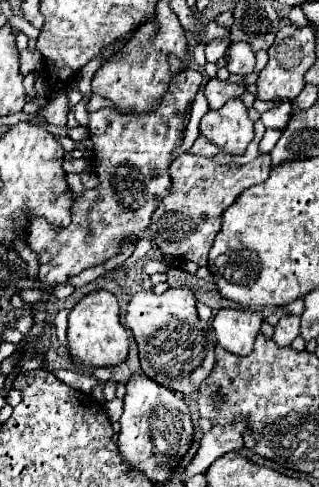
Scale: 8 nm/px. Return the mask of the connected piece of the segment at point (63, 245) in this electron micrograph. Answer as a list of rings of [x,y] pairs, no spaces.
[[[182,70],[170,82],[158,108],[148,114],[124,116],[112,108],[90,112],[88,132],[94,142],[92,162],[100,184],[94,190],[86,190],[80,198],[76,196],[72,206],[72,224],[68,228],[54,228],[44,218],[32,216],[32,224],[28,226],[28,244],[42,264],[38,290],[52,294],[54,286],[64,284],[70,276],[116,256],[120,242],[130,236],[140,236],[148,228],[152,212],[170,194],[170,154],[182,144],[184,110],[194,102],[202,80],[204,78],[198,70]]]

